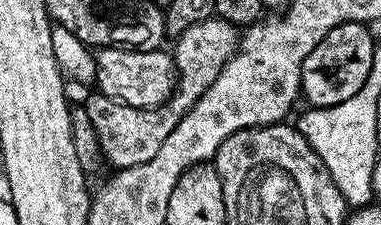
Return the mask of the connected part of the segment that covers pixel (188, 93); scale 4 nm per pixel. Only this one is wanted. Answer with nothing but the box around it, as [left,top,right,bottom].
[85,17,237,170]

